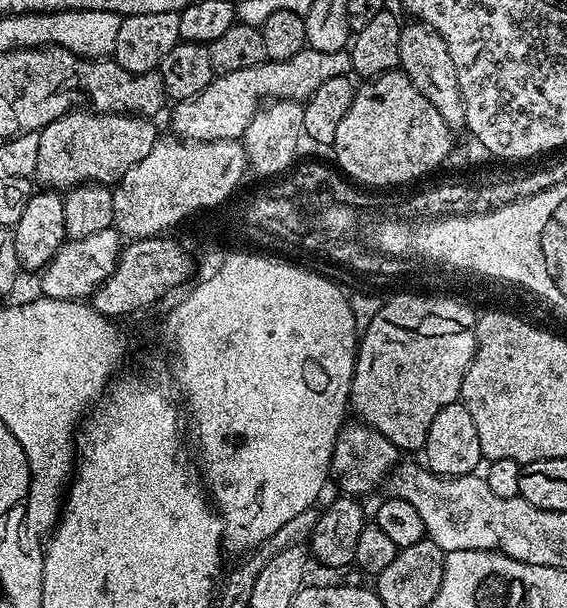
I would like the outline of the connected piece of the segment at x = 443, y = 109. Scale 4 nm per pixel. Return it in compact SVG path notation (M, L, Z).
M407 21L399 28L401 33L401 49L399 50L399 67L404 75L410 77L413 85L437 109L437 113L452 129L462 128L465 124L465 105L461 101L461 89L457 85L457 73L453 69L453 57L449 57L449 49L445 41L441 41L439 34L432 28L426 27L418 21Z

